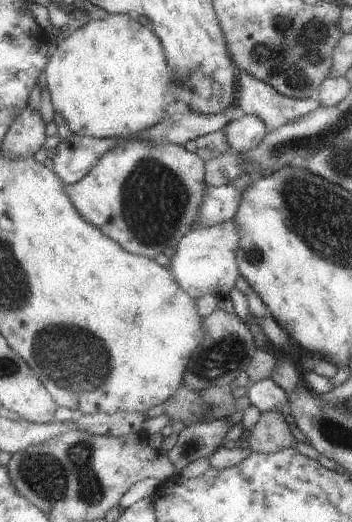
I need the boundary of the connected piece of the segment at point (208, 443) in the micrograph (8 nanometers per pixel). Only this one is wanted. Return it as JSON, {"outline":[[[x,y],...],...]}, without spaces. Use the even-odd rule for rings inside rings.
{"outline":[[[227,418],[185,426],[177,435],[175,444],[166,452],[177,473],[197,458],[209,458],[221,447],[221,439],[229,431]]]}

